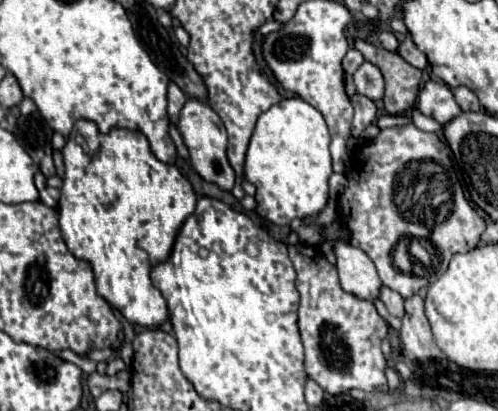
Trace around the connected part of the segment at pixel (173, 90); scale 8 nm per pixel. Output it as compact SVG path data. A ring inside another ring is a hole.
M169 83L167 99L169 99L169 119L171 119L173 123L177 123L177 119L179 119L179 111L181 111L183 103L187 101L187 97L183 95L183 91L181 91L175 83Z

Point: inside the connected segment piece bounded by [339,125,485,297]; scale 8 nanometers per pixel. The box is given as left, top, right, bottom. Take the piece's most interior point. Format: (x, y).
(405, 187)

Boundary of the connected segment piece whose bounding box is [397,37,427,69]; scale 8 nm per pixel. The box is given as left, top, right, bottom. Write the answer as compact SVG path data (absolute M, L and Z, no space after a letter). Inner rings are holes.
M405 37L405 41L399 45L397 53L399 53L407 63L411 63L411 65L417 67L417 69L425 69L425 65L427 65L427 57L415 47L415 43L411 41L411 37Z

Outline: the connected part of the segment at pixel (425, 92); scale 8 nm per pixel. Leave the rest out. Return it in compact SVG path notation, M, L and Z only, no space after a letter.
M427 81L425 87L419 91L417 109L423 115L431 115L441 125L445 125L447 121L451 121L451 117L457 117L461 113L451 89L445 83L437 81Z

